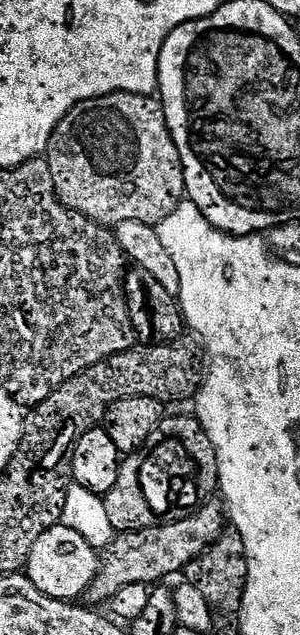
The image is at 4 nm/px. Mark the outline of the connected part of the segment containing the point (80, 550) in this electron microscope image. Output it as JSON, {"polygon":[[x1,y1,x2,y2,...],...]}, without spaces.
{"polygon":[[65,526,50,527,41,537,37,537,37,545,33,545,33,553,29,553,26,575,33,585,54,599,78,600,86,596,93,577,97,577,100,552,93,545]]}

